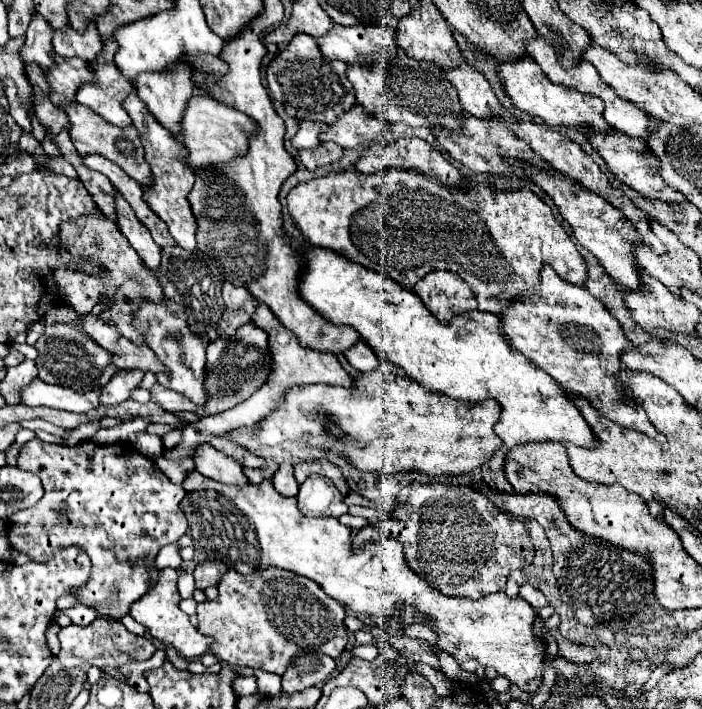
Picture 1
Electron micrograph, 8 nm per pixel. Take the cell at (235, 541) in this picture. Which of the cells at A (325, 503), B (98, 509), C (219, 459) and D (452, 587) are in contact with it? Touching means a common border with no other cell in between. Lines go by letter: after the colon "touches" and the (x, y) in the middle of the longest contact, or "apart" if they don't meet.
A: touches (310, 515)
B: touches (183, 510)
C: touches (220, 481)
D: touches (409, 565)

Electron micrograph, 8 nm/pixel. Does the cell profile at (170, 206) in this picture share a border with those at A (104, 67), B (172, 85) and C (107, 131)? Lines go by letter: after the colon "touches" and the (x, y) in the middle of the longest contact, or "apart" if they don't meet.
A: touches (124, 99)
B: touches (154, 115)
C: touches (143, 155)

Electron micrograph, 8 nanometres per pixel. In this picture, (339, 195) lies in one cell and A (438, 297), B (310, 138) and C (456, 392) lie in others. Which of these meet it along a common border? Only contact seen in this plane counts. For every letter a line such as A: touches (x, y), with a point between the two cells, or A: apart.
A: touches (439, 270)
B: apart
C: touches (363, 265)

